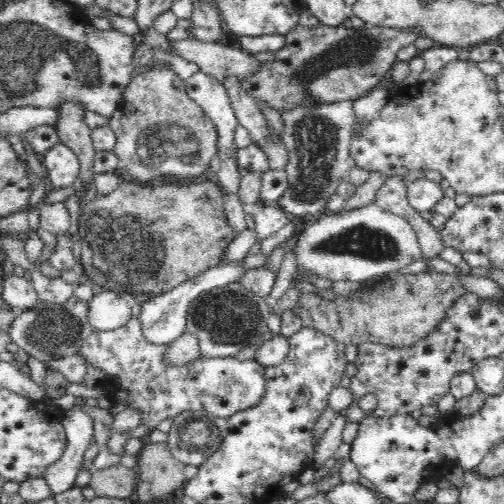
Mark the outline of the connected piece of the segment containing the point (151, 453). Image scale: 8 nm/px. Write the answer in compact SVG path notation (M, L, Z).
M146 442L138 454L135 499L150 503L182 490L187 481L184 477L184 464L170 452L166 442Z

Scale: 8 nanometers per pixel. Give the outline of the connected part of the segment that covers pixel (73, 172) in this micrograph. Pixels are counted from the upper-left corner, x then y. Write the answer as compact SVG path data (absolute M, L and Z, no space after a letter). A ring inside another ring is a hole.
M64 143L52 146L46 154L41 157L44 168L47 169L45 179L52 188L68 188L78 182L80 174L80 161L73 150Z

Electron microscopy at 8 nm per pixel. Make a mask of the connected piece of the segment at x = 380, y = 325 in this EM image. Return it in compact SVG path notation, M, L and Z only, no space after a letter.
M434 270L419 274L398 274L379 278L372 285L360 288L334 300L326 300L317 294L300 296L300 318L303 326L319 330L342 345L360 345L375 342L388 347L410 347L420 338L426 338L446 318L450 306L458 301L467 289L461 280L450 274Z

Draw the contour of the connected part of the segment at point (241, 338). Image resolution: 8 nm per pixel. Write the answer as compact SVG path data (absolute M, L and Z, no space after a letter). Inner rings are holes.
M239 282L218 286L190 303L186 315L186 330L198 337L202 357L234 357L241 350L263 344L266 340L265 335L269 332L266 320L270 318L271 303L248 292Z

